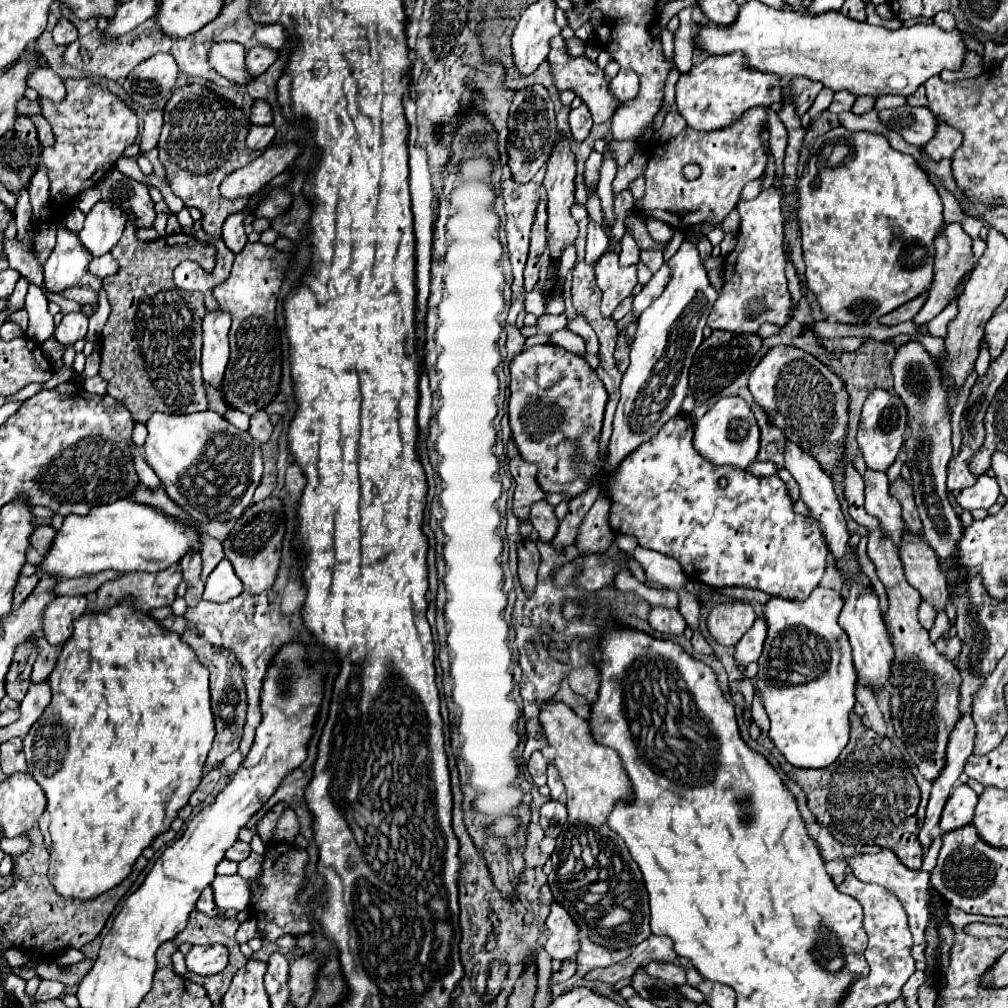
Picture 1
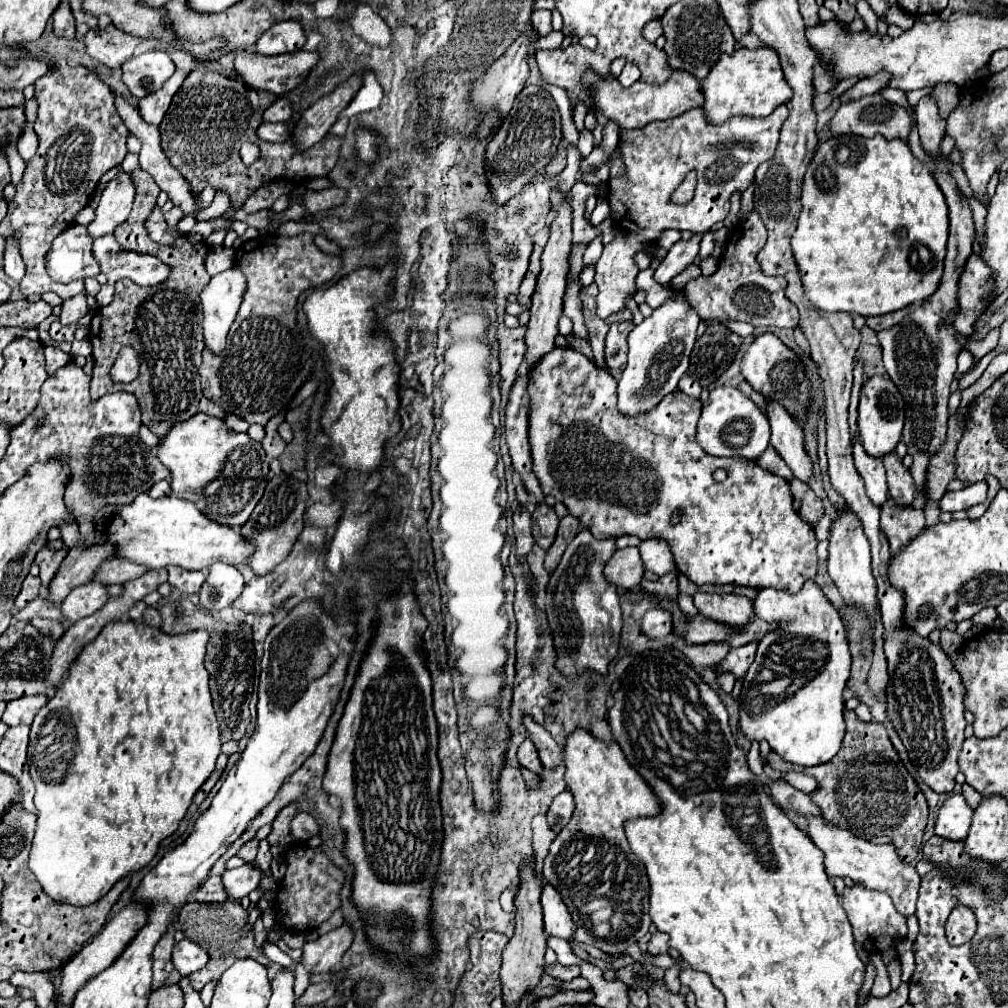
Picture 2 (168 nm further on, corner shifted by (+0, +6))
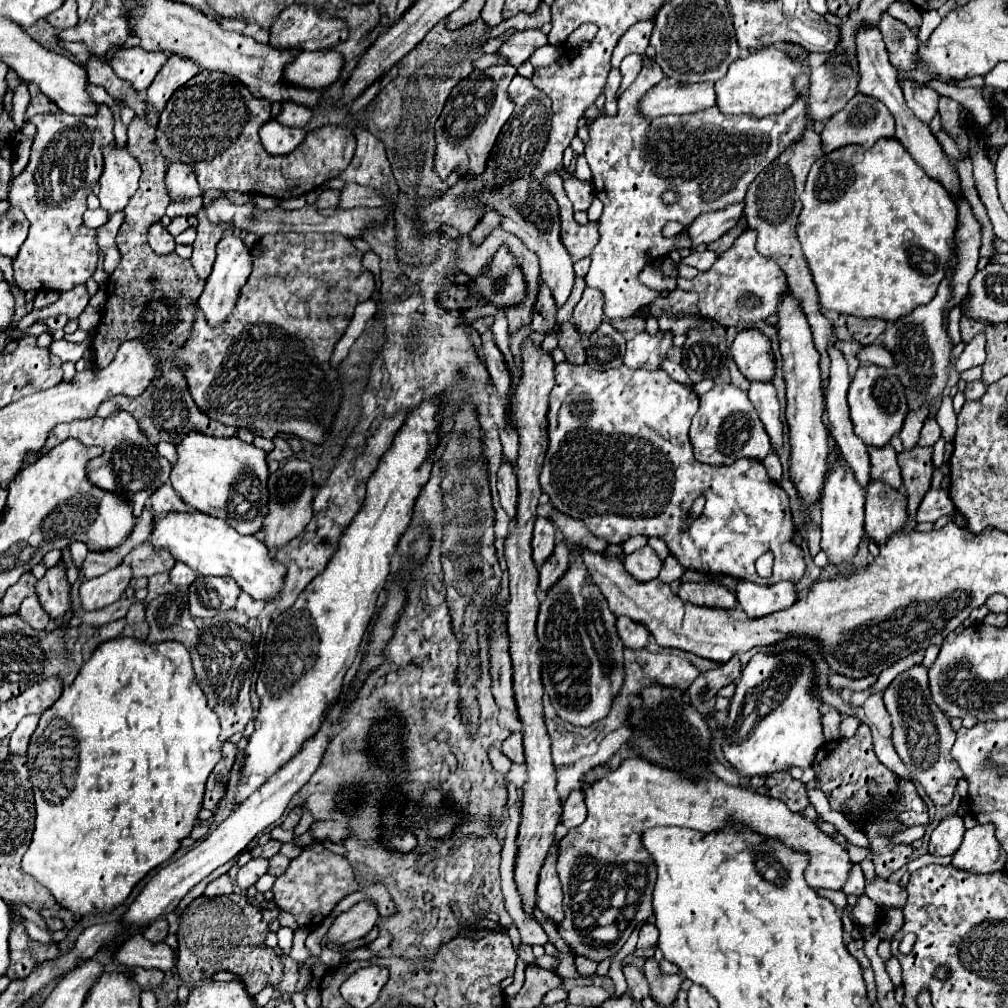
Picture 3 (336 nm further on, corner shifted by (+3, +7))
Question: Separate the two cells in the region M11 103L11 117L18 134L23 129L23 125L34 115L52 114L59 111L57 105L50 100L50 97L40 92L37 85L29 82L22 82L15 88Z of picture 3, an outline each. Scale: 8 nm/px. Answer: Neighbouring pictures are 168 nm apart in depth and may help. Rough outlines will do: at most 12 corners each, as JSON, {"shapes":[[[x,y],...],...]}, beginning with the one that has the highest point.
{"shapes":[[[27,82],[15,88],[11,117],[18,134],[28,121],[30,103]],[[27,82],[30,103],[25,117],[59,111],[37,85]]]}

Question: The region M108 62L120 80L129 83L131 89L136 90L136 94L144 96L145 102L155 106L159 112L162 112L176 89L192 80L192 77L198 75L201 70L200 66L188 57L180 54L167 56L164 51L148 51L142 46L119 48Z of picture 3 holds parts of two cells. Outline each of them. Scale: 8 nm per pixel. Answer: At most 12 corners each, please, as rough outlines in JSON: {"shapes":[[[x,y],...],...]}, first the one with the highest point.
{"shapes":[[[119,48],[108,62],[144,96],[167,60],[164,51]],[[169,55],[145,91],[145,102],[162,112],[176,89],[200,66]]]}

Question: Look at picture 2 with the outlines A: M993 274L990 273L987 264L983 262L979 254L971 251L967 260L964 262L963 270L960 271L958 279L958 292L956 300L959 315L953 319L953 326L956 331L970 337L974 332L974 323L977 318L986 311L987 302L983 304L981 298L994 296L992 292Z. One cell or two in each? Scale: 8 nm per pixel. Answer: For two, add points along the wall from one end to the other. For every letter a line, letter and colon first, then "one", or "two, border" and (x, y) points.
A: one

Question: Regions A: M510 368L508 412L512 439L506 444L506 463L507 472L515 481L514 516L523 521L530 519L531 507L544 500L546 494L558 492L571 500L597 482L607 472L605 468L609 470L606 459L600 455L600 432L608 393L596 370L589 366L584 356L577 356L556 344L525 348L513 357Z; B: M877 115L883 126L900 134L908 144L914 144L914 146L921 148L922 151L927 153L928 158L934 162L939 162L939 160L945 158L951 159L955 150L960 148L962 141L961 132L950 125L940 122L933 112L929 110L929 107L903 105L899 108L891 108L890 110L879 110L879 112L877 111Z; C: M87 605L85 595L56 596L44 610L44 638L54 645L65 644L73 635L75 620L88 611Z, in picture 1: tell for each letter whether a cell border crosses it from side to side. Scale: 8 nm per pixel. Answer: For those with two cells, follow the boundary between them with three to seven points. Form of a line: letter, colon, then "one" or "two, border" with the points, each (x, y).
A: two, border (513, 438), (519, 454), (535, 467), (536, 481), (546, 493)
B: two, border (940, 122), (932, 135), (922, 148)
C: one

